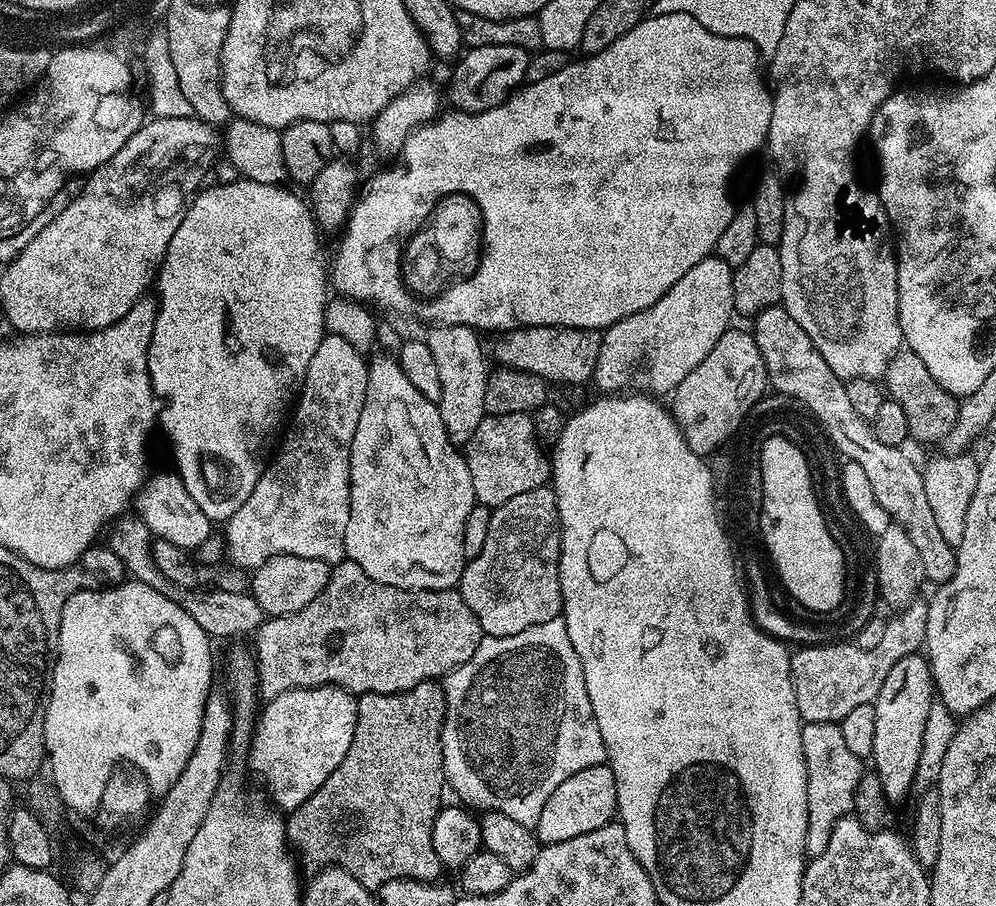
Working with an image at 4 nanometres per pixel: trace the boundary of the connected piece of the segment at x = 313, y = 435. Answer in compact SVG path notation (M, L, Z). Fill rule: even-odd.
M326 334L322 338L322 342L318 342L318 350L310 361L310 370L306 370L306 378L298 393L298 399L295 401L294 411L290 416L290 423L287 425L287 428L289 427L288 433L286 433L286 428L286 431L283 433L283 436L285 435L284 441L281 442L280 449L276 452L276 457L274 457L274 452L270 463L258 478L258 486L254 486L254 490L250 490L250 498L246 498L246 502L242 502L242 506L238 506L238 510L234 510L234 514L223 525L222 535L226 543L226 556L233 565L239 568L254 570L258 566L262 566L270 558L281 556L282 554L290 554L298 558L318 558L322 562L329 564L329 566L338 564L341 560L345 559L344 539L346 538L346 522L350 522L350 450L352 449L354 430L358 430L358 418L362 414L367 386L368 360L366 356L359 353L344 336Z

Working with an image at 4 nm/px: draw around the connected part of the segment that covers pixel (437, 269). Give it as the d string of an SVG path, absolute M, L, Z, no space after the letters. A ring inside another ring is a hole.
M451 192L437 200L431 207L431 212L426 216L425 222L413 233L411 239L405 244L404 255L401 257L401 276L404 279L405 288L420 298L431 298L443 291L444 284L438 281L438 276L444 276L448 268L456 277L471 276L480 263L480 254L483 247L484 219L481 208L468 195L461 192Z

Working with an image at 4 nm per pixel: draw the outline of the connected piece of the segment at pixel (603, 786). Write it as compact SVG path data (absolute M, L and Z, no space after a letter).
M607 763L595 764L586 770L578 770L578 774L570 774L570 778L546 798L546 806L542 806L534 829L536 839L541 845L557 844L578 838L578 834L590 834L590 830L598 830L598 826L610 823L615 812L616 783L612 769Z

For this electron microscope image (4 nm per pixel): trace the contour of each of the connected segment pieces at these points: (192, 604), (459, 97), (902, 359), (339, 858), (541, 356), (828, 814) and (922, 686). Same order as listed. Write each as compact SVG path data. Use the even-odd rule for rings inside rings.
M125 514L113 521L106 547L122 559L125 571L133 578L163 594L170 602L183 608L184 615L207 633L210 638L226 638L240 634L251 635L265 620L265 614L251 593L224 592L217 588L202 590L201 587L188 588L170 582L158 566L154 565L152 535L149 528L135 514Z
M478 46L468 48L459 57L452 81L448 84L448 100L453 109L462 112L485 112L503 104L525 83L530 54L518 46Z
M901 350L889 362L882 380L886 385L887 395L896 400L906 413L909 437L920 444L943 441L944 435L958 418L960 406L957 397L950 395L934 378L934 374L930 374L926 362L922 362L922 358L918 358L918 354L910 350Z
M427 680L405 692L366 692L357 699L356 705L358 722L346 758L338 762L338 770L334 770L302 806L287 813L291 851L301 865L304 863L311 870L329 866L341 868L369 890L378 889L391 880L439 881L442 865L438 854L434 854L434 818L440 812L440 799L446 793L440 737L444 725L443 687L437 681Z
M530 326L513 328L499 337L496 344L497 365L517 368L556 384L584 384L596 374L601 333L591 328L555 328Z
M839 723L804 724L800 733L802 754L806 762L806 802L808 803L804 851L809 857L814 857L822 854L822 850L826 850L826 842L830 842L830 830L834 830L836 823L852 812L854 790L858 790L858 782L866 768L865 765L860 765L863 764L861 757L853 754L846 746Z
M923 655L904 656L882 682L874 701L874 750L870 757L871 767L882 778L882 790L886 790L889 802L904 800L916 784L919 755L922 754L922 738L926 720L934 703L932 665Z

